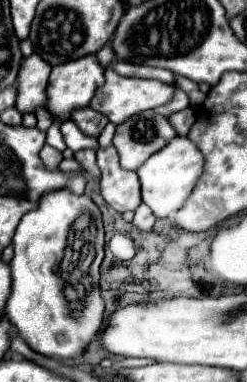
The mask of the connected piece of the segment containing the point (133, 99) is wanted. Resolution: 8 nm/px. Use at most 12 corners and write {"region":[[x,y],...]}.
{"region":[[121,77],[105,83],[89,107],[119,125],[173,97],[161,81]]}

